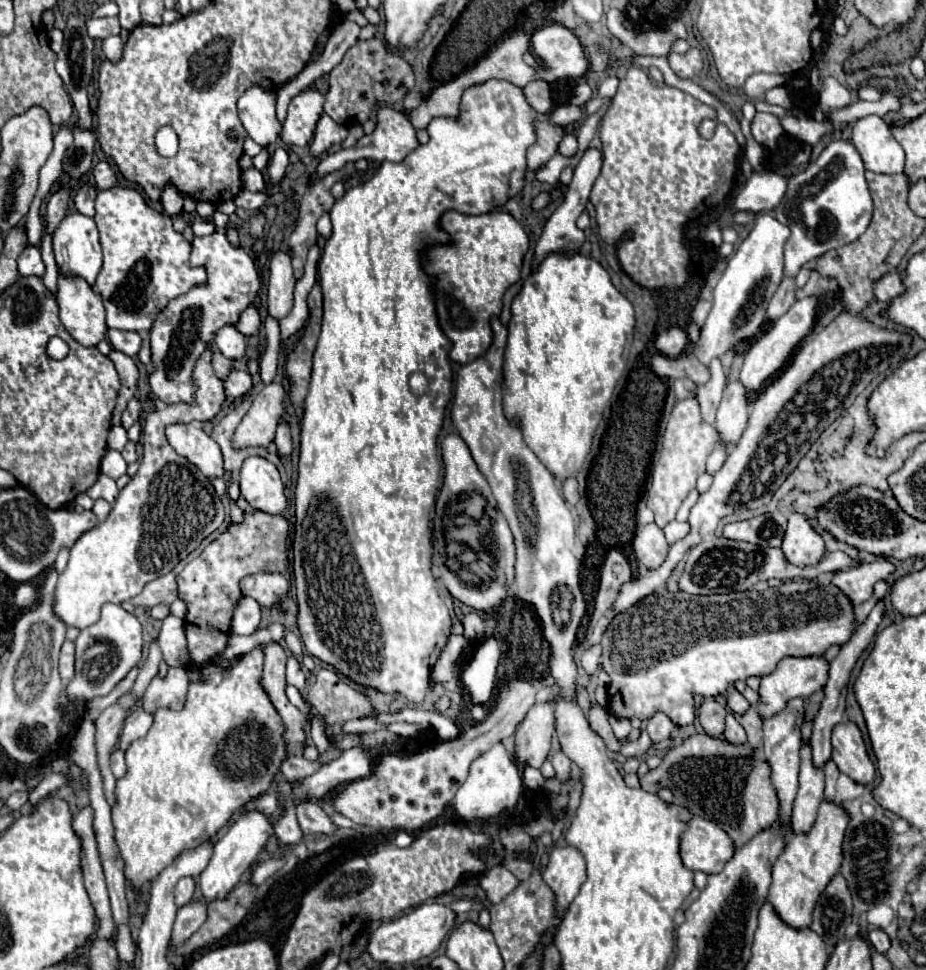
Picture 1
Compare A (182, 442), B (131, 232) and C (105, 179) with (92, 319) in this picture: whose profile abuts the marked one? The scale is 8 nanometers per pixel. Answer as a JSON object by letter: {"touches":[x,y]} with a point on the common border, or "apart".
{"A":"apart","B":{"touches":[103,306]},"C":"apart"}

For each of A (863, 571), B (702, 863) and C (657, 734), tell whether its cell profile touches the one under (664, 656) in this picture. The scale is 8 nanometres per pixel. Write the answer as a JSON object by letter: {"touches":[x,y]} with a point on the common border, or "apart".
{"A":{"touches":[843,592]},"B":"apart","C":{"touches":[666,715]}}

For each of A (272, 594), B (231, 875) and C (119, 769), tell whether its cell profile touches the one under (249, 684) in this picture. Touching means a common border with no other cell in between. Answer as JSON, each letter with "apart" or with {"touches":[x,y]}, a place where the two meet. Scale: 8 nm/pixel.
{"A":"apart","B":{"touches":[227,827]},"C":{"touches":[125,766]}}

